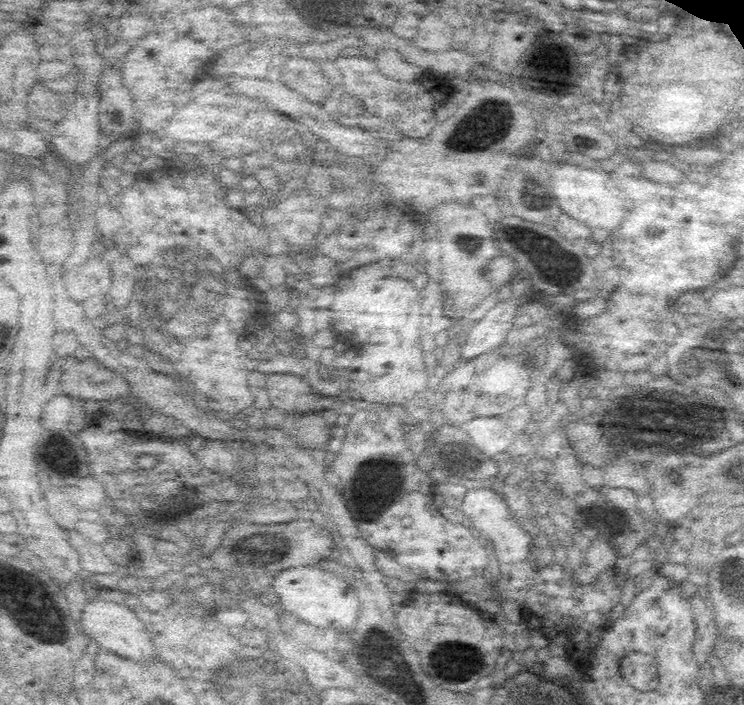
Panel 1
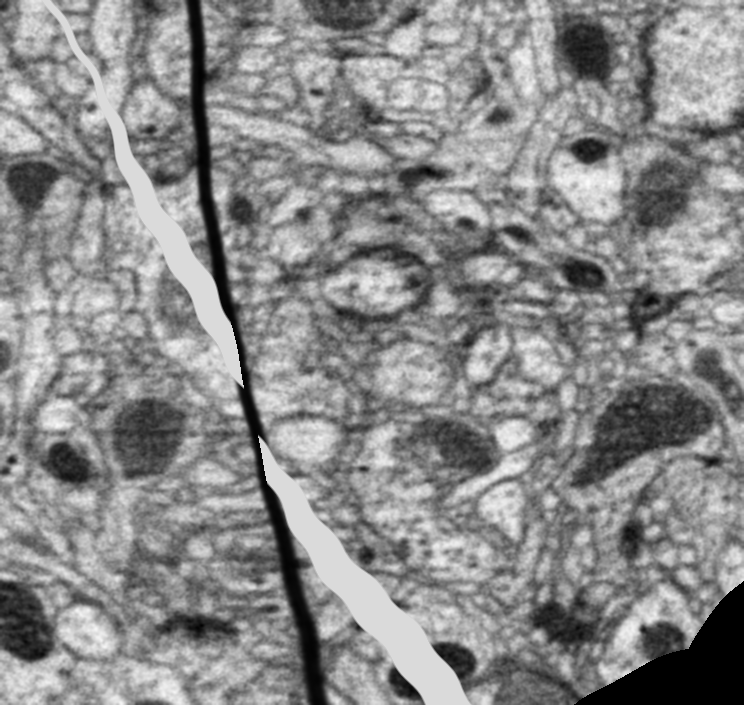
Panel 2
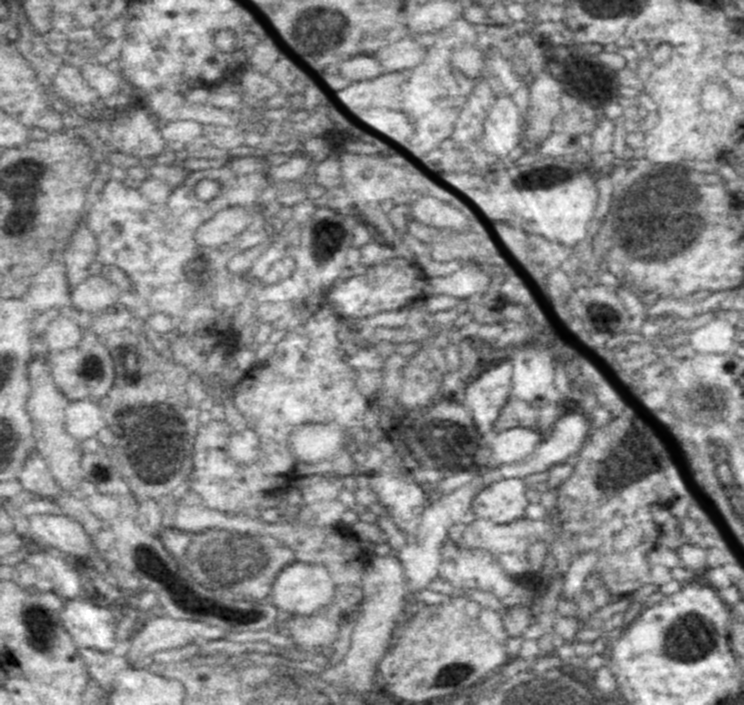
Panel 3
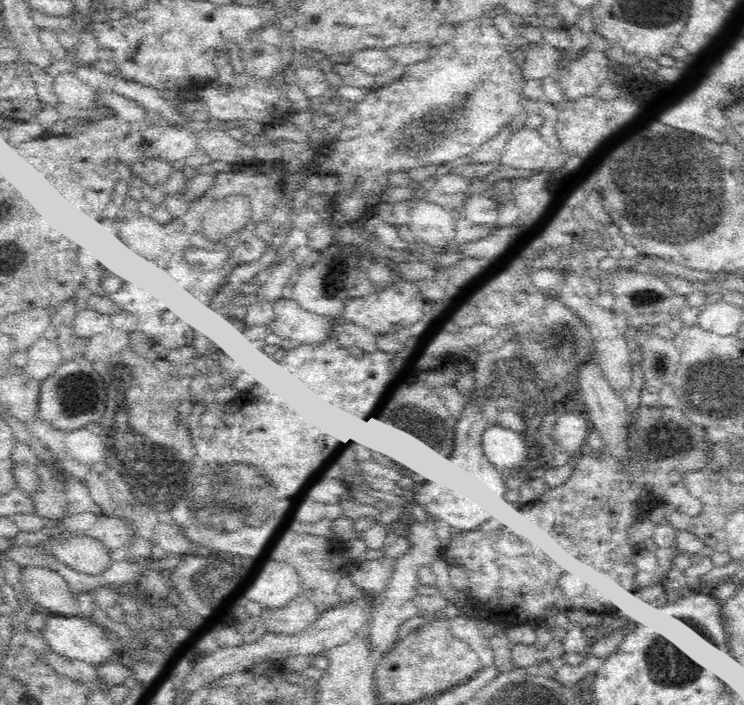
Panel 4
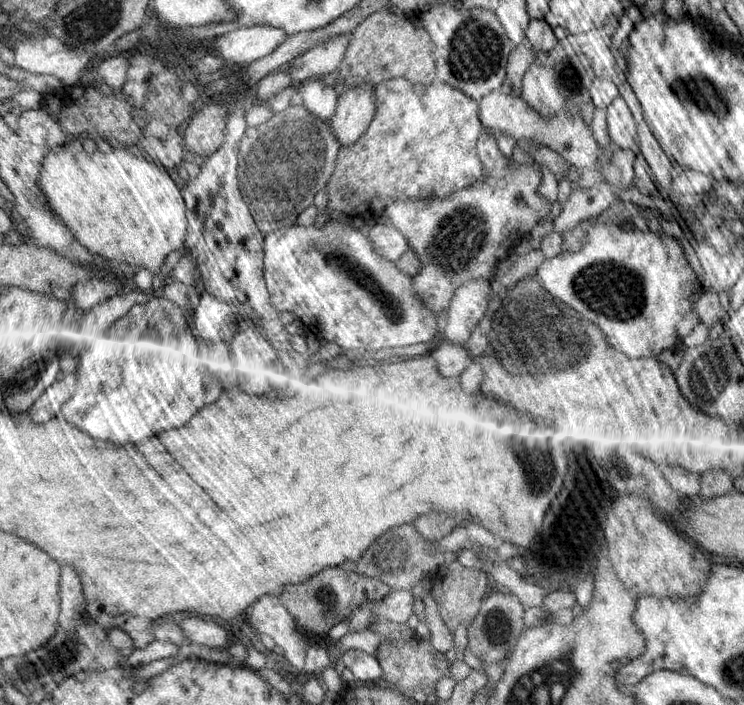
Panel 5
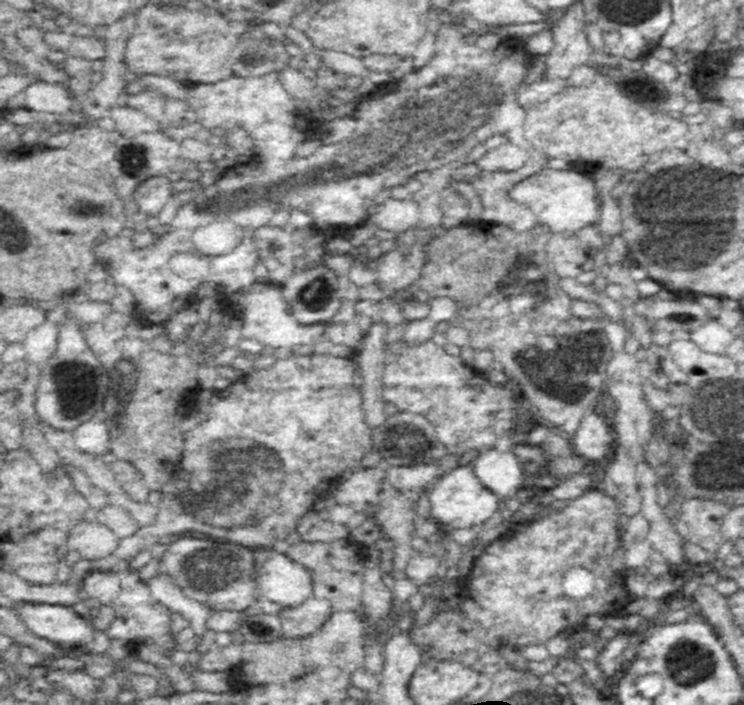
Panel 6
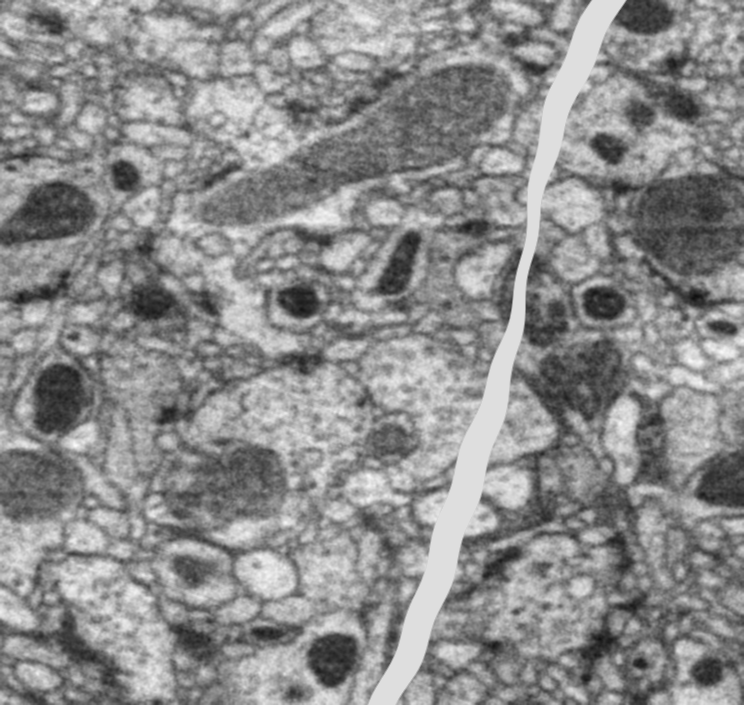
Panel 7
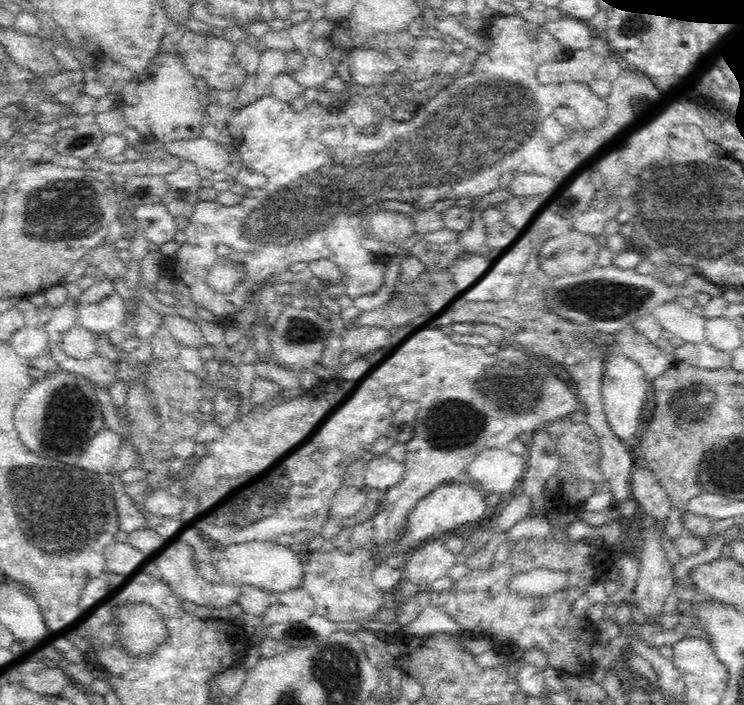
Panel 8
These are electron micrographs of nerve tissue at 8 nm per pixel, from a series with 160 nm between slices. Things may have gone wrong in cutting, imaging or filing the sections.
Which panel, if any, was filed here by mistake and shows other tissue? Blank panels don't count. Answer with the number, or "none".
5

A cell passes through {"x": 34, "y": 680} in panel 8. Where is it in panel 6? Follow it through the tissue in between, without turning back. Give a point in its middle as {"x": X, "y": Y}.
{"x": 81, "y": 684}

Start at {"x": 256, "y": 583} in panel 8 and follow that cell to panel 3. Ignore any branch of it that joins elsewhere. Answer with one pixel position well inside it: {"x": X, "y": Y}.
{"x": 304, "y": 589}

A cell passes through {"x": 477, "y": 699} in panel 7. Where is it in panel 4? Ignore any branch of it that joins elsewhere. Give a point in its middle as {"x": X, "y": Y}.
{"x": 427, "y": 664}

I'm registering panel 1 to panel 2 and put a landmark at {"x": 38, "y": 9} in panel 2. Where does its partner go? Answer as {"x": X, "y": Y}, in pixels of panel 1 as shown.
{"x": 23, "y": 21}

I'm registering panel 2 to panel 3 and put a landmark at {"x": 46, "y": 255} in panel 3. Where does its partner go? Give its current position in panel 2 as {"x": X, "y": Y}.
{"x": 54, "y": 268}

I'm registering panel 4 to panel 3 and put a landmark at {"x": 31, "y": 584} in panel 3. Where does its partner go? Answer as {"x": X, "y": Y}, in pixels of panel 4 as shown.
{"x": 34, "y": 600}

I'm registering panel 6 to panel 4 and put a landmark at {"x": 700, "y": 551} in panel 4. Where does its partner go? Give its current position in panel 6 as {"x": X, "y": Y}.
{"x": 699, "y": 561}

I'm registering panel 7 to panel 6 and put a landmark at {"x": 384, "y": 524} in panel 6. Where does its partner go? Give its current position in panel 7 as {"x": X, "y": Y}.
{"x": 373, "y": 520}

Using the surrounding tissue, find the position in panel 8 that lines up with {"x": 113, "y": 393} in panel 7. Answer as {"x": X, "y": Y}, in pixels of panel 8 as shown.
{"x": 125, "y": 401}

